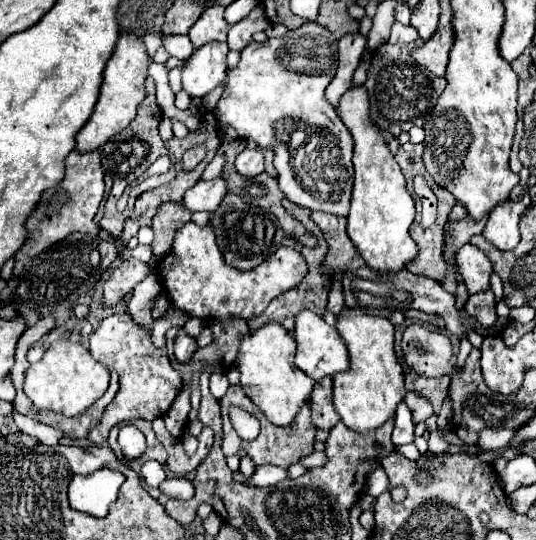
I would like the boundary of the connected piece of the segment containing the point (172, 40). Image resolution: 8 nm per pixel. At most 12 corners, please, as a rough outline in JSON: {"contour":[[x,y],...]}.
{"contour":[[162,35],[162,47],[178,59],[192,55],[188,35]]}

